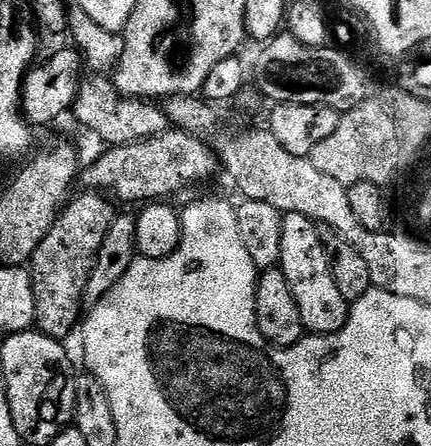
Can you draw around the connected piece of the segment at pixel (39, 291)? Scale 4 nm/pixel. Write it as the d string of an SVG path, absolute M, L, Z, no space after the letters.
M76 193L59 211L29 261L35 301L35 326L40 334L60 340L67 340L80 325L89 276L95 261L99 259L101 244L105 244L105 232L109 232L109 224L113 224L117 213L116 203L106 193L82 193Z

